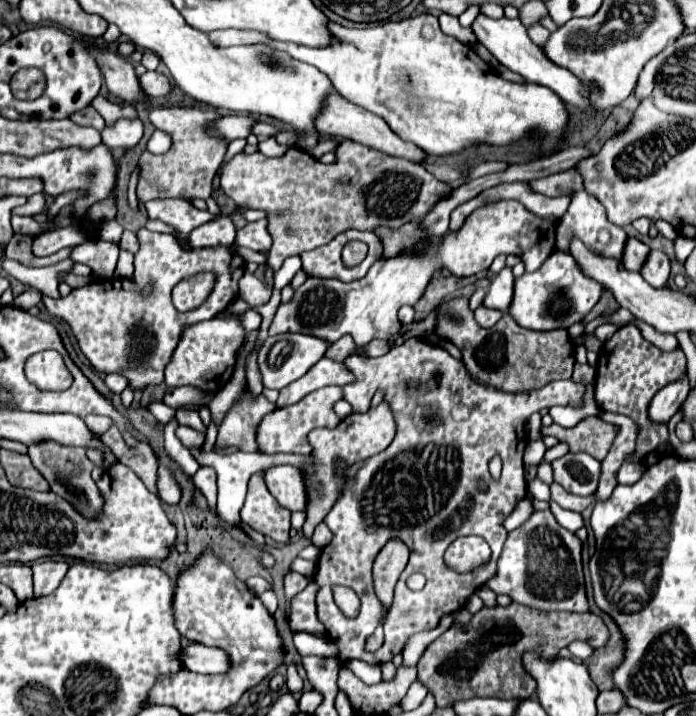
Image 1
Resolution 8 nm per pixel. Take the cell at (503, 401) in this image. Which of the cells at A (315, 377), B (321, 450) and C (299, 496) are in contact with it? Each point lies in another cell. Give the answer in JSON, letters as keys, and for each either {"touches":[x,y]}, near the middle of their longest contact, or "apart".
{"A":{"touches":[352,375]},"B":{"touches":[389,445]},"C":"apart"}

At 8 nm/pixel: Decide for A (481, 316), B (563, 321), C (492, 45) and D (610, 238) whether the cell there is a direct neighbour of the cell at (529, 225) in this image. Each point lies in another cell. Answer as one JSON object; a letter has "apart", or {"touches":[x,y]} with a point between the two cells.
{"A":"apart","B":{"touches":[542,264]},"C":"apart","D":{"touches":[555,235]}}

